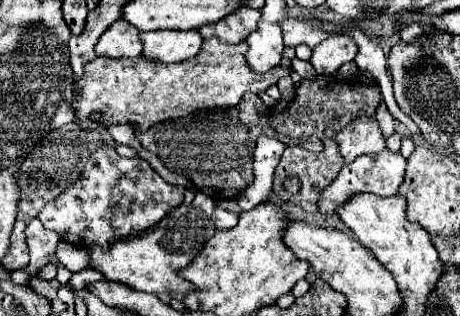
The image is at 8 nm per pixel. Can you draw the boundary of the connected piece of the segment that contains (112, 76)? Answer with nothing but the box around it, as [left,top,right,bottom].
[74,37,292,131]

